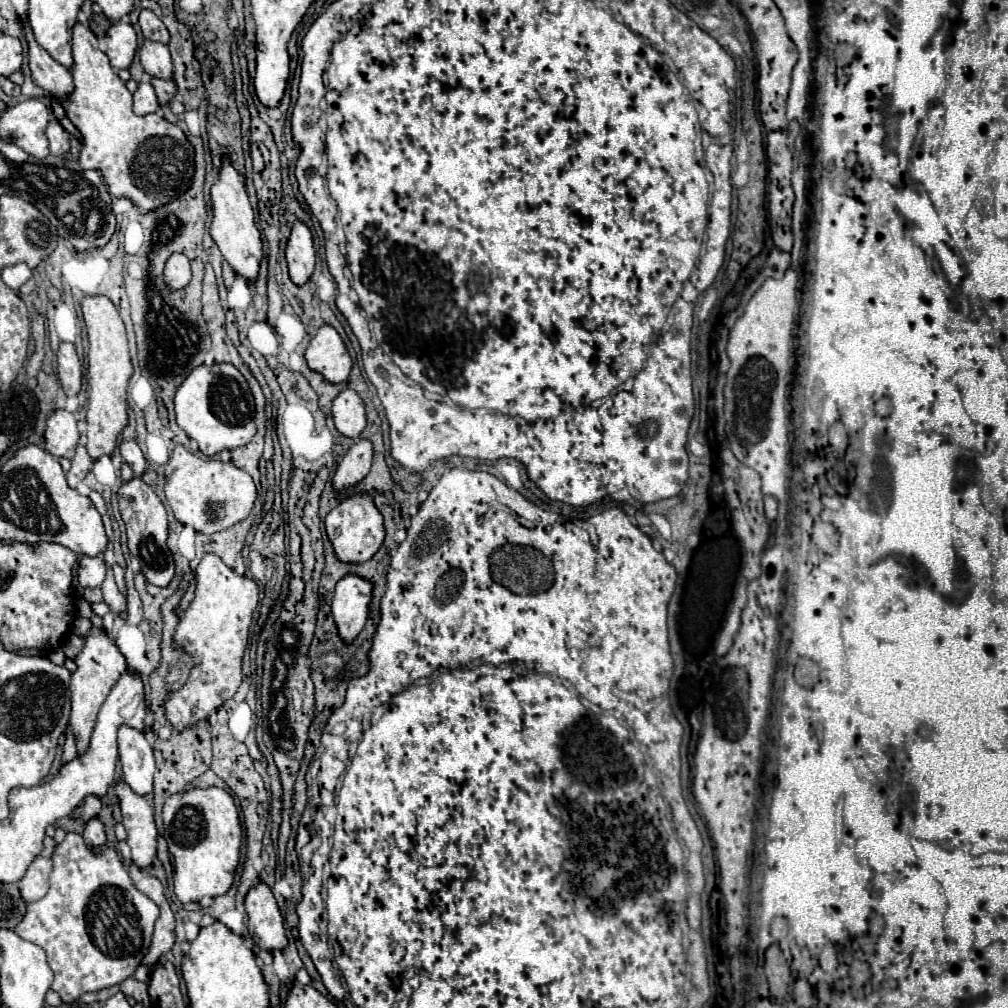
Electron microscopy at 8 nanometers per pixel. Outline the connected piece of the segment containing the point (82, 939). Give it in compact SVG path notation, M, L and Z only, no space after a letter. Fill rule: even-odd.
M66 834L64 842L54 848L52 862L50 890L42 900L28 904L28 912L16 926L16 934L44 948L48 966L54 972L52 990L56 990L64 1002L74 1002L86 992L116 986L136 972L150 948L154 922L160 910L148 896L134 888L124 864L112 848L104 848L100 856L96 856L80 834ZM98 892L104 896L106 904L112 904L114 942L106 952L96 946L86 920L88 904ZM116 920L128 920L128 924L118 924Z

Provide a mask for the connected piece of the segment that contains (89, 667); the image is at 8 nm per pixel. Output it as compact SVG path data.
M98 632L98 634L88 634L86 636L84 648L76 656L76 664L78 664L78 670L72 674L72 680L70 680L72 714L70 714L70 724L68 726L72 728L72 734L76 738L78 756L82 756L88 750L90 734L92 734L92 728L96 724L96 716L98 716L100 706L104 704L108 692L114 688L114 684L118 682L118 678L126 670L126 658L120 654L116 644L110 642L106 632Z

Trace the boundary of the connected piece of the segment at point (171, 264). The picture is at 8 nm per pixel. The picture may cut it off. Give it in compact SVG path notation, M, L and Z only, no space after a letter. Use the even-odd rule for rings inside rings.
M172 254L170 260L166 262L166 284L172 290L180 290L190 282L190 262L184 254Z

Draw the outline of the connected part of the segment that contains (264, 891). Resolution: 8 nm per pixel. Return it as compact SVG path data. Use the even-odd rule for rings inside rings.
M258 884L248 892L244 904L248 912L248 930L254 942L266 952L284 950L288 940L272 890L266 884Z

